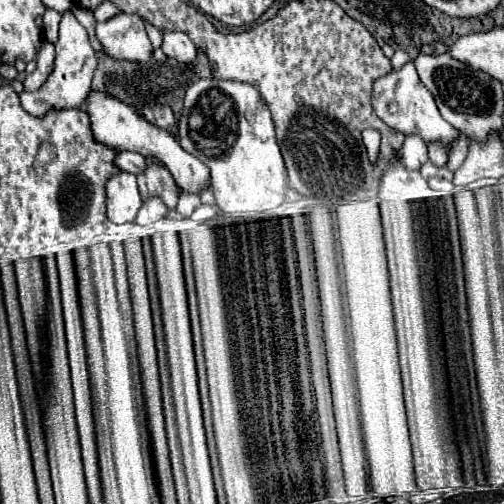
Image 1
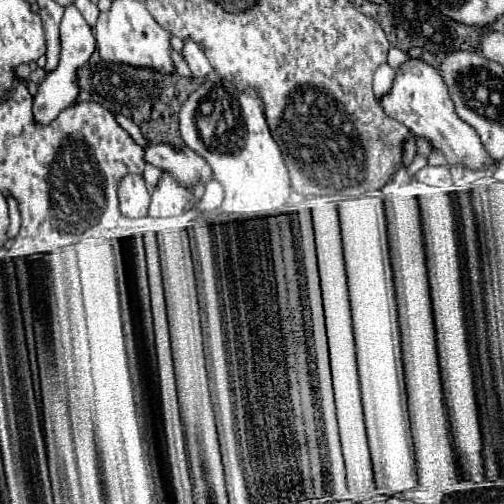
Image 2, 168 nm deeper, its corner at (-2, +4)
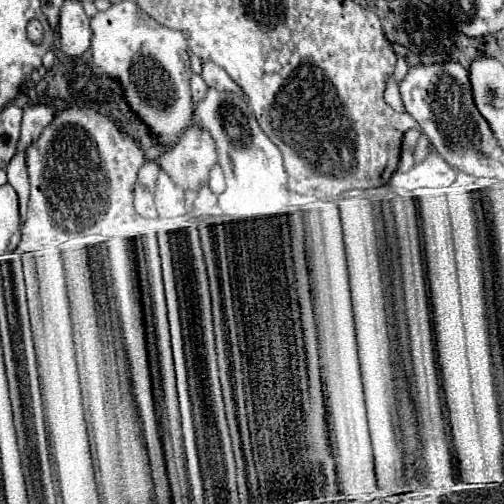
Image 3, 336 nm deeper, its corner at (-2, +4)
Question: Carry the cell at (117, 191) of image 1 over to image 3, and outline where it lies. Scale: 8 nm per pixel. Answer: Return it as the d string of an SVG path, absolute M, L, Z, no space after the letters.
M136 185L134 193L132 193L132 199L134 199L134 209L136 209L138 215L142 215L142 217L156 217L154 199L152 199L152 193L146 187Z

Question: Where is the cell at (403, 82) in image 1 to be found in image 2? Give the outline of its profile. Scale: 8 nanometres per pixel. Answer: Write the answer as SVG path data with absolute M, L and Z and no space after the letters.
M408 59L396 71L394 87L388 95L384 95L380 105L390 117L404 123L414 135L426 137L436 147L436 151L440 151L446 157L448 165L462 165L468 169L486 169L496 163L486 153L476 129L456 115L454 101L450 99L450 93L448 93L448 85L444 83L440 71L434 69L432 65L420 59Z

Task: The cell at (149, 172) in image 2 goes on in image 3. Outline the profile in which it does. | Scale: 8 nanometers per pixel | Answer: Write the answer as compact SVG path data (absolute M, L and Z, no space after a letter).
M148 161L142 165L142 169L138 171L138 183L144 185L148 191L154 191L156 187L156 177L158 177L160 167L154 161Z

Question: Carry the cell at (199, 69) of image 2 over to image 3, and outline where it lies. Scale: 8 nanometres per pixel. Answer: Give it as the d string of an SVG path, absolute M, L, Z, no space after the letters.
M202 61L202 73L200 75L208 87L216 87L218 91L240 91L238 85L228 77L228 73L222 67L218 67L216 63Z

